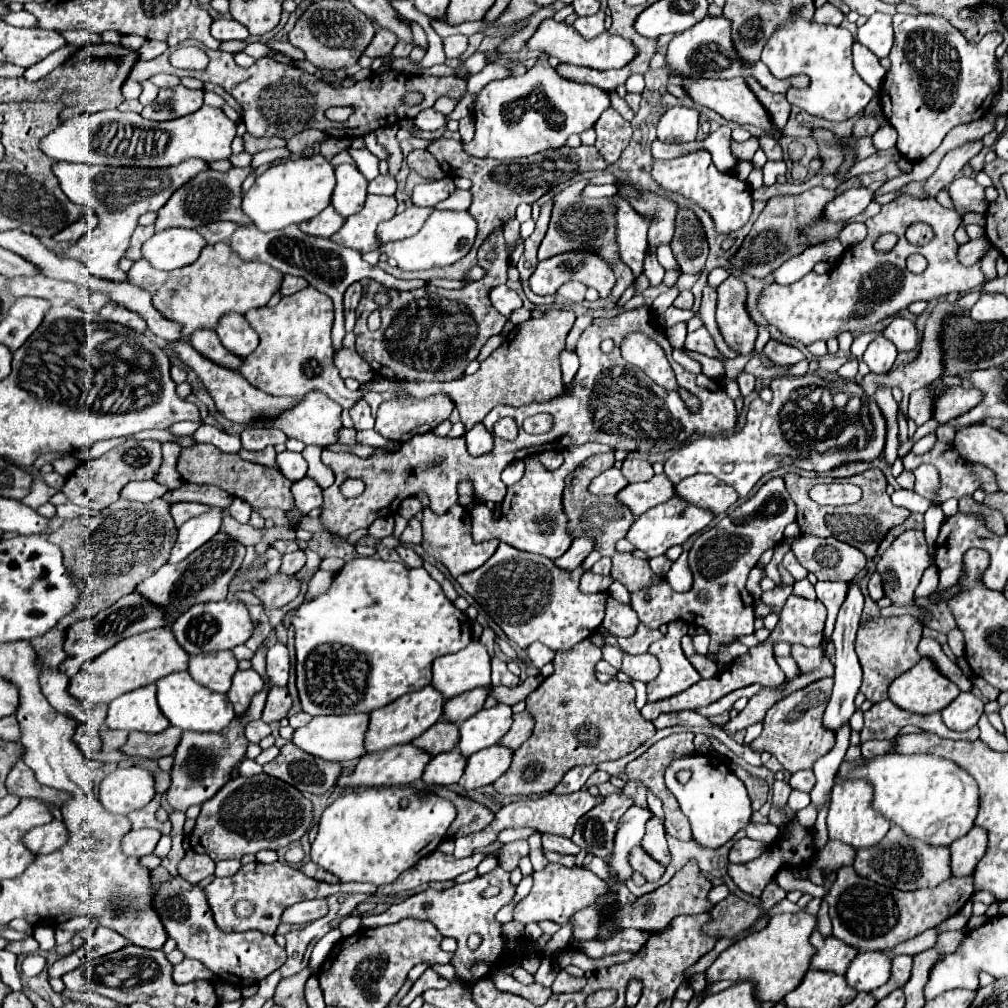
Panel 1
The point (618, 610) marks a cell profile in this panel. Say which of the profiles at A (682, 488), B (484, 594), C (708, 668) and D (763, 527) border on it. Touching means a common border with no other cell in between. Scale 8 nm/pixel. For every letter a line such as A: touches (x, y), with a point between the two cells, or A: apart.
A: apart
B: touches (604, 609)
C: apart
D: touches (635, 612)

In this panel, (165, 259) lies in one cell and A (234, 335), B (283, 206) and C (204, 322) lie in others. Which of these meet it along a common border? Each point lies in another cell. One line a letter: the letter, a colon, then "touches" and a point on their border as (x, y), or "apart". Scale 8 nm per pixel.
A: apart
B: apart
C: touches (174, 268)

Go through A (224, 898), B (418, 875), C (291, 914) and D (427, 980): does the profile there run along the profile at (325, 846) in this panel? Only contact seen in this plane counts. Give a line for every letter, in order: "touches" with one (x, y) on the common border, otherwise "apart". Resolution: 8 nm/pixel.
A: touches (359, 882)
B: touches (407, 868)
C: apart
D: apart

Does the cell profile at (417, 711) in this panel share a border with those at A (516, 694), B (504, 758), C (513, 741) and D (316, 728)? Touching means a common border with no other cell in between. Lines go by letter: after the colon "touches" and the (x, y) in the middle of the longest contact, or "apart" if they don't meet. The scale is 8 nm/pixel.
A: apart
B: apart
C: apart
D: touches (365, 733)

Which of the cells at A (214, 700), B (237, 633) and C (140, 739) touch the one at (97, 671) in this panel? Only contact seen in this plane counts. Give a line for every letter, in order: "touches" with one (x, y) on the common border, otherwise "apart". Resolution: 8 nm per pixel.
A: touches (169, 674)
B: touches (177, 642)
C: apart

